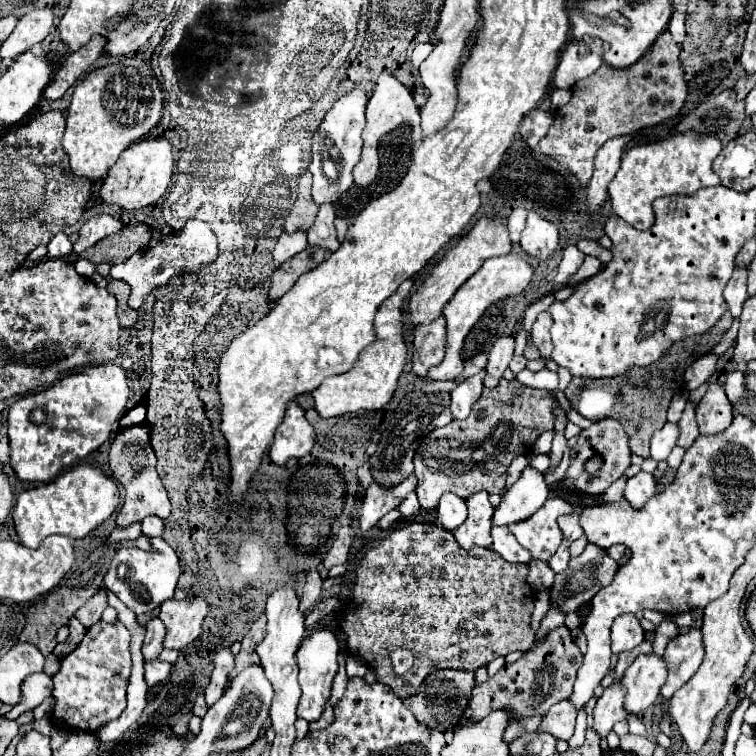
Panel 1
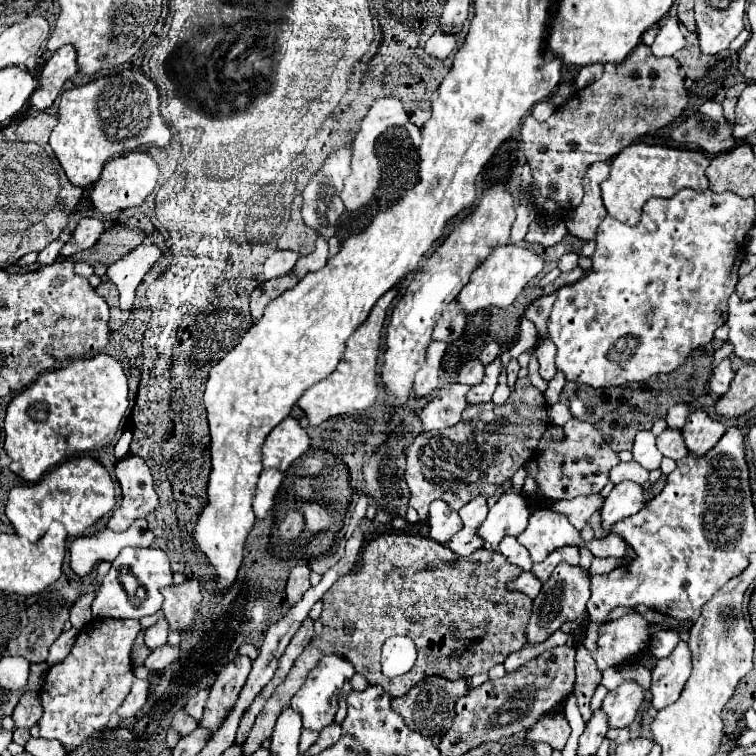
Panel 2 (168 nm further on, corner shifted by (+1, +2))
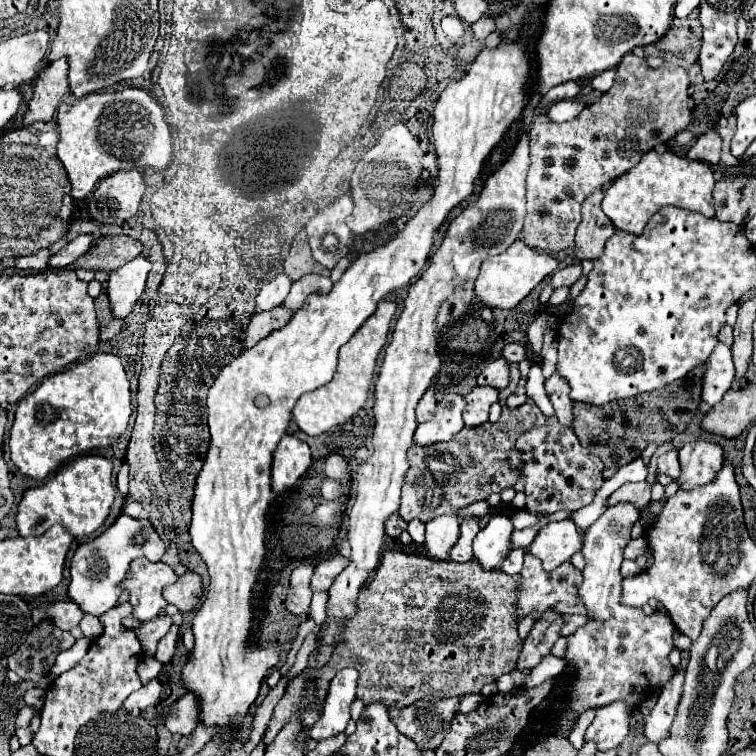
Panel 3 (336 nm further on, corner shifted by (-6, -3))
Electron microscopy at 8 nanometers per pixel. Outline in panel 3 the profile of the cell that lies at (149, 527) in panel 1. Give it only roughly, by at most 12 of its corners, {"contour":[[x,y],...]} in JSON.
{"contour":[[121,514],[71,560],[69,600],[115,606],[135,558],[161,560],[149,520]]}

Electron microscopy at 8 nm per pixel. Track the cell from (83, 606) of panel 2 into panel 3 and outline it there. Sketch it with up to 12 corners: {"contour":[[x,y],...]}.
{"contour":[[71,602],[47,606],[47,620],[59,630],[79,626],[83,614]]}

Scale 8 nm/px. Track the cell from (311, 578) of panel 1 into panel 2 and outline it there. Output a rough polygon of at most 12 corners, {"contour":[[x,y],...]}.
{"contour":[[297,565],[290,571],[286,597],[296,605],[310,589],[310,568]]}

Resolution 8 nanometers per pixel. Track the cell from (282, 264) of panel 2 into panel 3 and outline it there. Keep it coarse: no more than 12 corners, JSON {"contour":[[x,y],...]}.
{"contour":[[279,274],[255,298],[251,316],[273,310],[289,294],[291,280]]}

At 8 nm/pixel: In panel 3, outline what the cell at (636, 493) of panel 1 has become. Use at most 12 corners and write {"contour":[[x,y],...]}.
{"contour":[[609,506],[585,530],[567,636],[573,668],[555,734],[589,708],[663,688],[675,626],[621,602],[641,512]]}

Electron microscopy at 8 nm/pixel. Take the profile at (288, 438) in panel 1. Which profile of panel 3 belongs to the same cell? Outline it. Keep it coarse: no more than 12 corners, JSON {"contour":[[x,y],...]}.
{"contour":[[283,436],[273,454],[273,494],[281,496],[311,466],[311,450]]}

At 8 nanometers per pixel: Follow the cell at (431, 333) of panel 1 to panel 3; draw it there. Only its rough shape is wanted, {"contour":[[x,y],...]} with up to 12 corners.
{"contour":[[435,388],[423,394],[417,404],[417,424],[433,418]]}

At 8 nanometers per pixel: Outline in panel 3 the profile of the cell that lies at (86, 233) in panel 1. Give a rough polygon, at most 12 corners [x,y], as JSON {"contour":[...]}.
{"contour":[[91,236],[71,240],[49,258],[49,268],[57,270],[73,264],[89,250]]}

